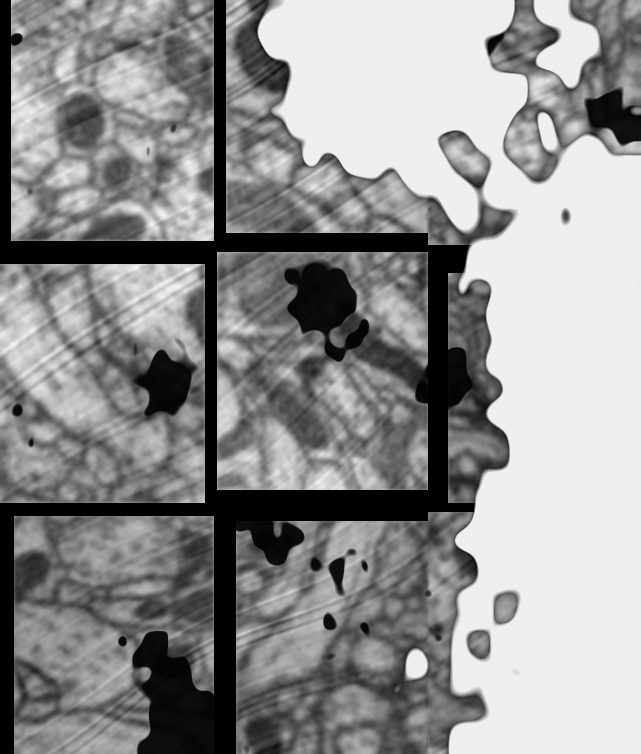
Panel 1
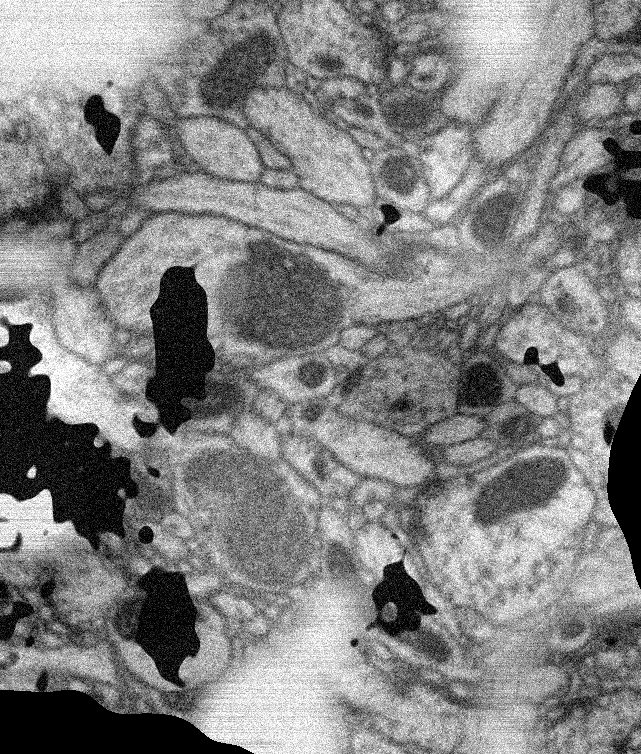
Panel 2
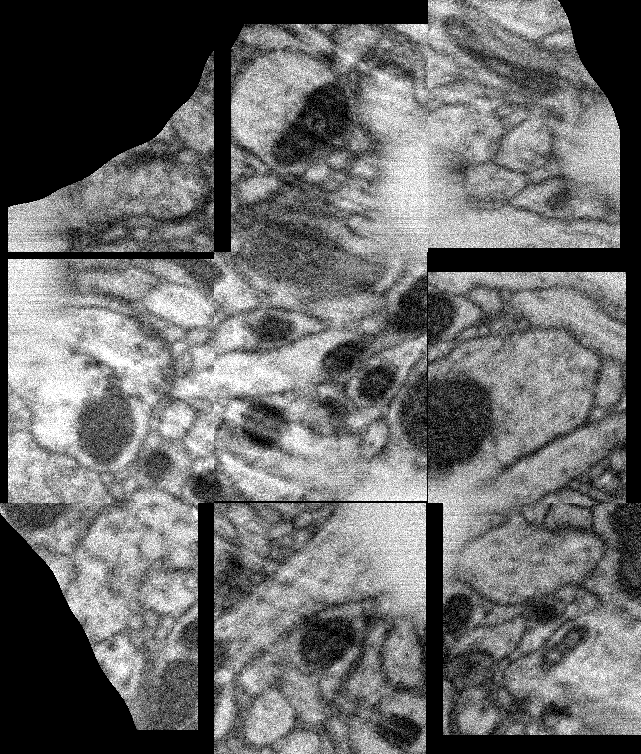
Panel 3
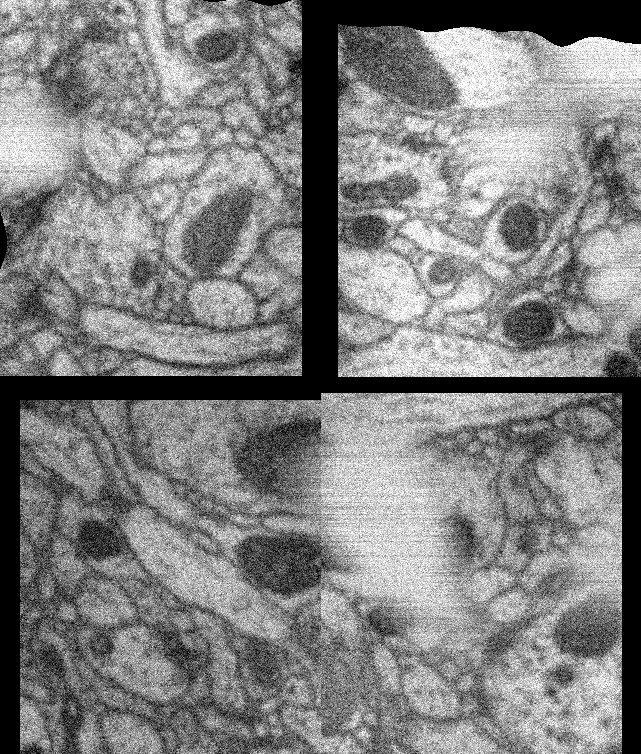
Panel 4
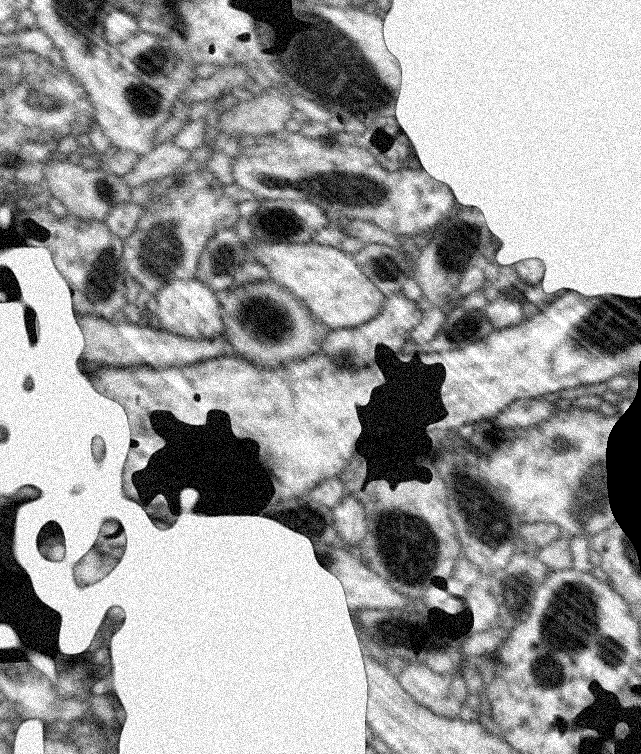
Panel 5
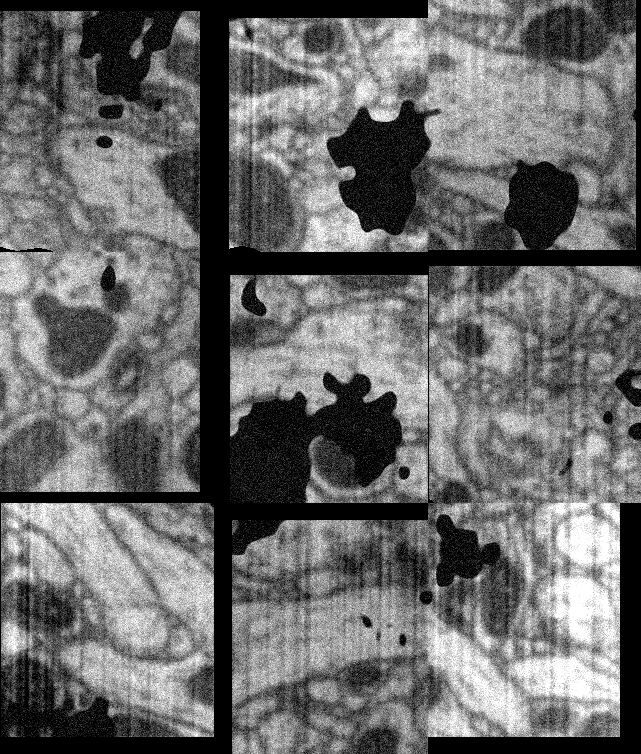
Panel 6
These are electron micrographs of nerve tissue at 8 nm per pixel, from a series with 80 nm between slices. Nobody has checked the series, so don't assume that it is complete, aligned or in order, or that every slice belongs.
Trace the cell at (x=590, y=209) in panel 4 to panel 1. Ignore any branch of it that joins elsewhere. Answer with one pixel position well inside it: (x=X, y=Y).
(x=417, y=624)

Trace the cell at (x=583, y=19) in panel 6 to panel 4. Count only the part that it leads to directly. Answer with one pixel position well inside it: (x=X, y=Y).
(x=94, y=531)

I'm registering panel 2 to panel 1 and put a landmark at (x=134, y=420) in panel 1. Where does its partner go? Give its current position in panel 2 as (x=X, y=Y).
(x=120, y=396)

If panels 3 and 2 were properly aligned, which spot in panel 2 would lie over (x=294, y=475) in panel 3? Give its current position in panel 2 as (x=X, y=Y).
(x=420, y=362)

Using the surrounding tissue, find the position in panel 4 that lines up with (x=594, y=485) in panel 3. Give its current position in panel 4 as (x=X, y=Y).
(x=169, y=307)

